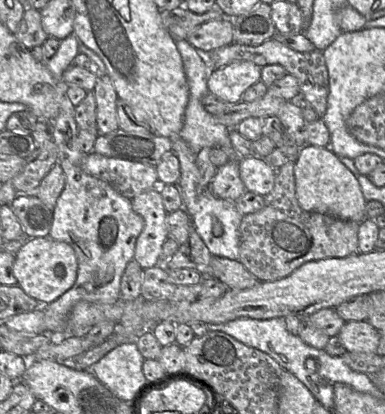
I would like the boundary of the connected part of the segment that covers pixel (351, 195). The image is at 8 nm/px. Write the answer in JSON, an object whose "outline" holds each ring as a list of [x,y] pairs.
{"outline":[[[305,145],[300,148],[294,167],[296,197],[305,211],[329,214],[361,223],[366,219],[365,200],[354,174],[329,147]]]}

